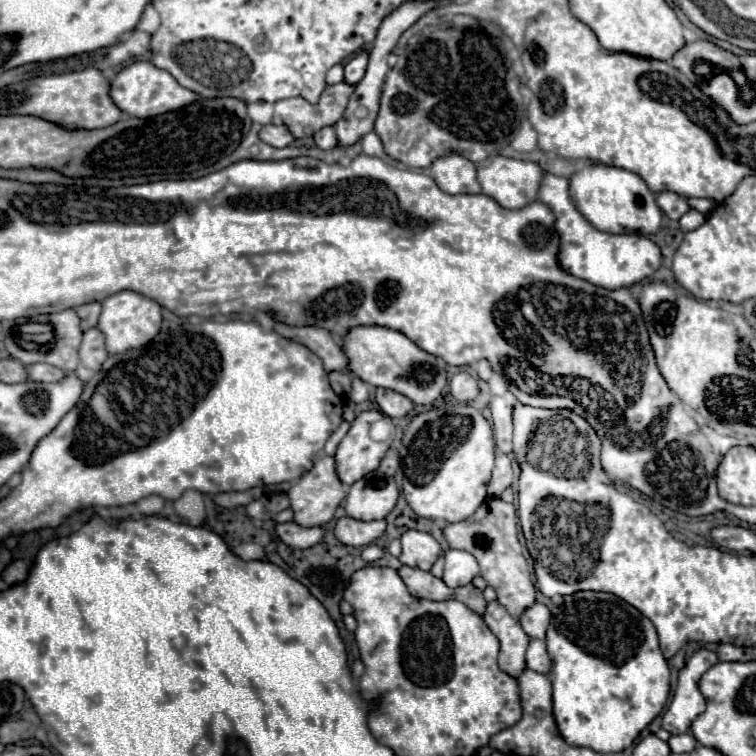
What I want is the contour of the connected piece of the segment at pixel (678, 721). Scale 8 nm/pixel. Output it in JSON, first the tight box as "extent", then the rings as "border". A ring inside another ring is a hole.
{"extent":[662,649,718,735],"border":[[[698,649],[688,657],[686,665],[680,669],[674,699],[662,717],[662,727],[670,735],[686,733],[692,721],[706,709],[706,699],[698,689],[698,681],[716,663],[718,657],[714,651]]]}

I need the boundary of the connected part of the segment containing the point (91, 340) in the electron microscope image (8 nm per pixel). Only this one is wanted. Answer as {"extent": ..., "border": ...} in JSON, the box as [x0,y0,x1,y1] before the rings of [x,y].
{"extent":[80,327,108,371],"border":[[[96,327],[88,329],[80,345],[80,363],[88,369],[98,371],[106,361],[106,357],[108,357],[108,351],[104,347],[104,335]]]}

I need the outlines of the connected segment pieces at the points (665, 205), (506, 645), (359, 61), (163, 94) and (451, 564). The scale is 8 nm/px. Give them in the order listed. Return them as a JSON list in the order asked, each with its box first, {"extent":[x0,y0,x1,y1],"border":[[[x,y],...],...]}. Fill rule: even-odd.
[{"extent":[656,191,690,221],"border":[[[660,191],[660,193],[656,193],[656,203],[674,221],[678,221],[690,209],[686,199],[676,195],[676,193],[672,193],[672,191]]]},{"extent":[484,601,530,677],"border":[[[498,601],[488,603],[484,623],[500,641],[498,667],[510,677],[518,677],[526,669],[524,653],[530,637],[524,633],[518,619],[514,619]]]},{"extent":[344,51,370,85],"border":[[[360,51],[356,57],[352,57],[352,61],[348,61],[348,63],[344,65],[344,69],[346,69],[344,81],[346,81],[346,83],[356,85],[356,83],[364,77],[366,65],[368,65],[368,57],[370,57],[370,51]]]},{"extent":[110,61,198,117],"border":[[[136,61],[128,67],[124,67],[112,81],[110,95],[114,103],[130,117],[156,117],[158,113],[170,113],[170,109],[182,109],[182,105],[190,105],[190,101],[198,101],[198,93],[178,85],[170,73],[164,69],[154,67],[148,61]]]},{"extent":[442,549,478,587],"border":[[[448,549],[444,555],[446,555],[446,567],[444,567],[442,581],[448,587],[468,585],[478,575],[478,561],[470,553]]]}]

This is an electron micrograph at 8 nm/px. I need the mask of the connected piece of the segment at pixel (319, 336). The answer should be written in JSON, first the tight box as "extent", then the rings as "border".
{"extent":[276,323,348,373],"border":[[[276,323],[276,331],[286,337],[292,339],[304,347],[308,347],[312,353],[316,353],[322,363],[324,369],[328,373],[332,371],[342,371],[348,373],[346,369],[346,353],[342,349],[342,345],[336,341],[336,337],[326,331],[326,329],[318,329],[318,327],[286,327],[282,323]]]}

